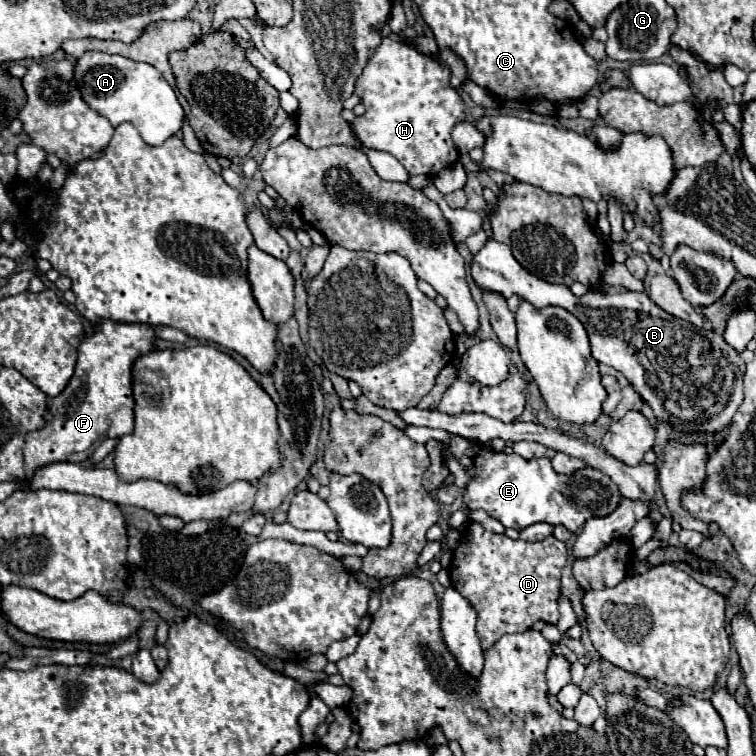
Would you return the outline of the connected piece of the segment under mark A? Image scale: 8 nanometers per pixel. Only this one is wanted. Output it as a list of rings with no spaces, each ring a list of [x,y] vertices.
[[[87,51],[75,63],[75,81],[79,83],[83,101],[93,111],[109,119],[113,127],[131,123],[149,145],[163,145],[183,125],[185,113],[175,91],[149,63],[137,63],[133,59],[101,51]]]

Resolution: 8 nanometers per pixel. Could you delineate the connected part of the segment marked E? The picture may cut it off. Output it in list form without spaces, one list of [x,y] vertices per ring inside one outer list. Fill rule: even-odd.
[[[453,435],[449,441],[449,457],[457,459],[469,475],[463,503],[469,509],[483,509],[505,527],[513,527],[517,531],[539,521],[565,525],[569,531],[577,531],[587,519],[607,515],[615,505],[619,505],[621,493],[617,485],[607,475],[591,467],[579,469],[571,475],[559,475],[547,457],[523,459],[515,453],[493,451],[481,443],[475,445],[475,441],[459,435]]]

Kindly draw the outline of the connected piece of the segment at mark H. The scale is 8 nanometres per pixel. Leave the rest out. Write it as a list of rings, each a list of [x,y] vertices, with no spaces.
[[[383,37],[375,53],[369,57],[367,67],[355,81],[355,95],[359,95],[367,109],[365,115],[355,117],[353,121],[363,145],[391,153],[409,171],[409,175],[423,173],[427,177],[435,177],[447,165],[453,165],[459,159],[459,151],[451,139],[451,129],[465,119],[465,103],[461,95],[449,85],[449,77],[451,71],[437,63],[435,57],[419,53],[411,43]]]

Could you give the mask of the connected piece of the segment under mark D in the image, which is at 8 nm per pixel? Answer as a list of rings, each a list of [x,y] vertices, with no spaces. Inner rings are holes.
[[[469,523],[469,527],[461,537],[459,547],[453,551],[449,577],[451,577],[451,585],[471,603],[471,607],[477,613],[477,637],[485,651],[493,647],[503,635],[523,633],[539,619],[553,625],[557,623],[559,609],[555,605],[555,593],[559,591],[561,569],[565,567],[565,563],[567,563],[565,543],[555,539],[553,535],[543,541],[527,543],[521,539],[509,539],[507,535],[485,531],[479,523]]]

